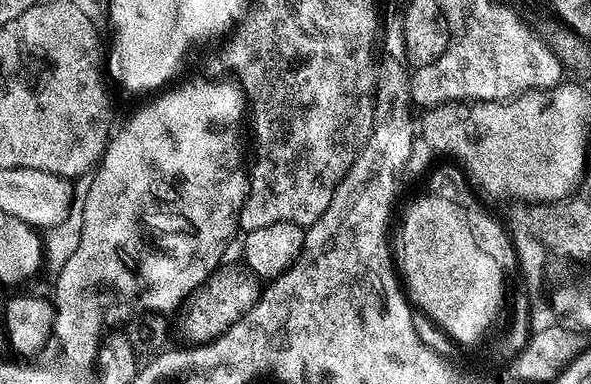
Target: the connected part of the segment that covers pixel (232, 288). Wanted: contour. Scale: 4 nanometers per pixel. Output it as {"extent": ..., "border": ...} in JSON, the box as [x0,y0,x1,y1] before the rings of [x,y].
{"extent":[178,265,260,345],"border":[[[245,265],[238,267],[219,266],[217,271],[208,276],[206,282],[190,294],[189,299],[181,304],[182,316],[178,319],[178,327],[187,344],[199,345],[211,343],[225,333],[242,315],[248,313],[258,302],[260,296],[260,280]]]}

